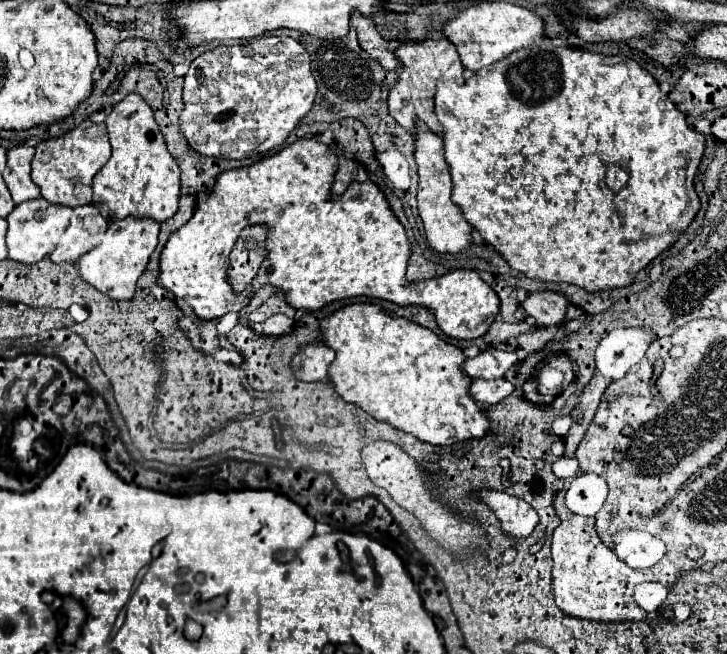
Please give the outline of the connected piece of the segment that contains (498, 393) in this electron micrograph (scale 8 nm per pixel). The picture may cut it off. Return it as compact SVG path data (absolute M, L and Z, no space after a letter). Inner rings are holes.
M504 378L502 380L492 380L492 382L472 380L472 384L470 384L470 396L476 402L482 402L484 406L498 404L500 400L504 400L512 392L514 392L514 386L508 380L504 380Z

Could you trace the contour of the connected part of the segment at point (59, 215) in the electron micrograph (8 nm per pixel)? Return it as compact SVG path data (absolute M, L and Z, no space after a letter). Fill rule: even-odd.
M34 198L28 202L18 204L12 214L8 214L8 236L6 236L6 244L8 244L8 258L16 260L16 262L24 262L24 264L34 264L40 262L44 256L48 256L58 239L62 238L62 232L70 230L76 232L80 236L90 234L90 249L96 248L102 240L104 234L108 230L108 226L112 224L104 219L98 209L91 203L76 208L60 206L60 204L50 204L48 200Z

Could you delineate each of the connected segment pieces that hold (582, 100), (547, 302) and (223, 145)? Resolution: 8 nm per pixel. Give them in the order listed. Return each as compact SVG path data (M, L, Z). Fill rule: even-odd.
M546 42L540 46L524 46L524 50L516 50L500 62L480 68L466 78L464 84L438 82L434 102L436 116L444 126L442 150L452 176L452 202L462 210L466 222L472 224L472 228L476 228L514 270L524 272L528 278L542 282L568 282L588 292L628 286L642 268L646 268L678 238L680 232L688 228L700 208L700 198L694 190L694 176L704 154L704 136L686 124L686 116L666 94L660 92L652 74L626 56L606 56L574 48L548 50Z
M534 292L530 294L530 316L538 326L562 324L566 316L568 300L558 292Z
M258 36L244 44L218 46L192 60L184 76L184 110L180 112L180 130L192 150L210 158L250 158L268 152L288 138L298 122L310 112L316 98L316 80L310 70L310 56L296 40L288 36Z

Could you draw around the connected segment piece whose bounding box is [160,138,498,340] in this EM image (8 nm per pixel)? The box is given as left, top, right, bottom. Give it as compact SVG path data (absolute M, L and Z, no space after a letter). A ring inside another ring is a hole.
M308 138L308 140L298 140L298 142L290 144L290 146L286 146L284 150L280 150L280 152L276 152L276 154L272 154L272 156L266 156L266 158L262 158L262 160L250 164L250 166L234 168L234 170L222 172L222 174L216 178L216 184L214 184L214 188L212 188L208 200L196 208L194 216L186 222L186 226L182 226L180 230L176 230L176 232L170 236L166 248L164 248L162 256L160 256L160 286L164 286L166 290L170 290L172 294L176 294L178 298L186 300L186 302L190 304L190 308L194 310L194 314L196 314L198 318L202 318L202 320L214 320L214 318L220 318L220 316L224 316L224 314L228 314L228 312L238 312L238 310L242 310L244 306L250 304L252 294L256 294L256 290L260 290L260 286L272 284L272 286L284 290L286 300L288 300L288 304L290 304L292 308L302 308L302 310L306 310L306 312L314 312L314 310L318 310L318 308L322 308L322 306L326 306L326 304L330 304L330 302L334 302L334 300L352 298L352 296L370 296L370 298L390 300L390 302L394 302L394 304L398 304L398 306L416 304L416 306L424 306L424 308L432 310L432 314L434 314L434 318L436 318L440 330L442 330L446 336L450 336L450 338L472 340L472 338L478 338L478 336L486 334L488 328L492 326L496 314L498 314L498 296L496 296L496 292L480 278L480 274L478 274L476 270L470 270L470 268L460 268L460 270L452 270L448 276L440 276L440 278L436 278L436 280L424 280L424 282L420 282L420 284L416 284L416 282L410 284L410 282L404 278L404 272L406 272L406 266L408 266L408 258L410 258L410 242L408 242L408 236L406 236L406 232L404 232L404 226L402 226L402 224L398 222L398 218L394 216L394 212L392 212L392 208L390 208L390 204L388 204L384 192L382 192L374 182L352 182L352 184L348 186L348 190L346 190L338 200L332 200L330 186L332 186L332 180L334 180L336 170L338 170L338 158L336 158L336 154L334 154L326 144L318 142L316 138ZM250 224L268 224L268 226L270 226L268 258L266 258L264 264L260 266L260 274L256 274L256 278L252 280L252 284L250 284L246 290L240 292L240 294L236 294L232 287L230 287L231 285L228 282L226 270L229 263L230 252L232 252L232 246L234 246L234 238L240 234L242 228L246 228L246 226L250 226Z

